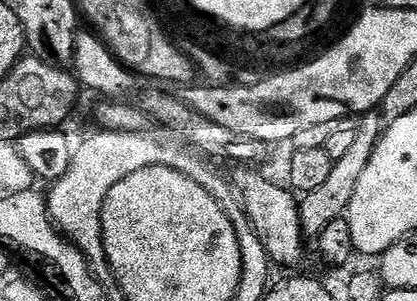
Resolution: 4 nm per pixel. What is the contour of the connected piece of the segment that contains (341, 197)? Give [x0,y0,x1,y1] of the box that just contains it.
[298,110,384,237]

